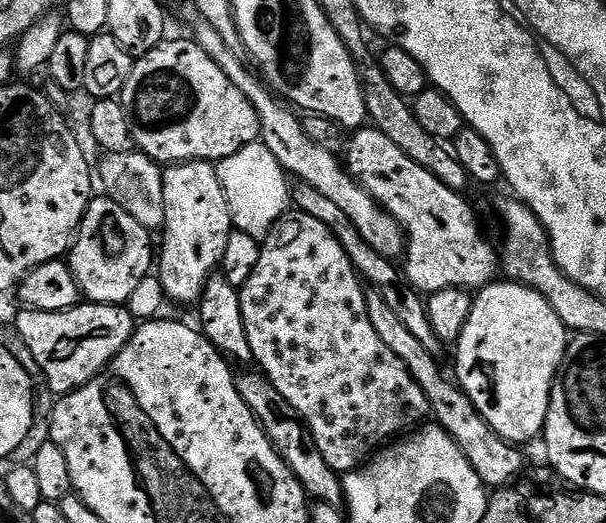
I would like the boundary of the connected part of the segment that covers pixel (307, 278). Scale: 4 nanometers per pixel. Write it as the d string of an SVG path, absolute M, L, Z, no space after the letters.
M297 210L287 211L286 215L280 217L277 224L271 228L270 235L265 237L260 262L256 262L256 270L252 270L252 278L244 282L238 297L240 314L244 314L244 330L248 330L248 346L252 346L253 363L257 365L263 376L269 378L272 386L276 386L276 390L280 390L280 394L284 394L284 398L288 398L288 402L292 402L295 410L302 415L303 422L310 427L310 433L316 442L316 450L320 450L324 462L328 462L328 466L332 466L334 472L345 474L361 468L383 445L393 441L399 434L421 425L430 416L430 403L424 390L420 390L420 386L414 381L404 362L400 362L400 358L396 358L396 354L392 354L392 350L384 346L380 334L376 334L376 326L372 326L368 318L363 281L350 265L348 254L344 254L337 238L331 236L324 225L316 222L316 218Z

